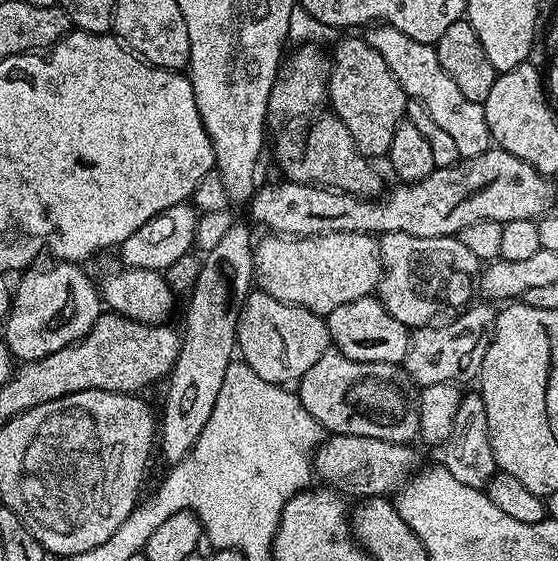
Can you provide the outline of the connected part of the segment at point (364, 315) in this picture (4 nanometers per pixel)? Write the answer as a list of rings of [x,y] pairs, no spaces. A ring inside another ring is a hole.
[[[377,296],[352,299],[352,303],[344,303],[341,307],[336,307],[336,311],[325,314],[325,319],[333,348],[348,359],[393,365],[405,362],[411,330],[404,323],[400,323],[400,319],[394,319]]]

